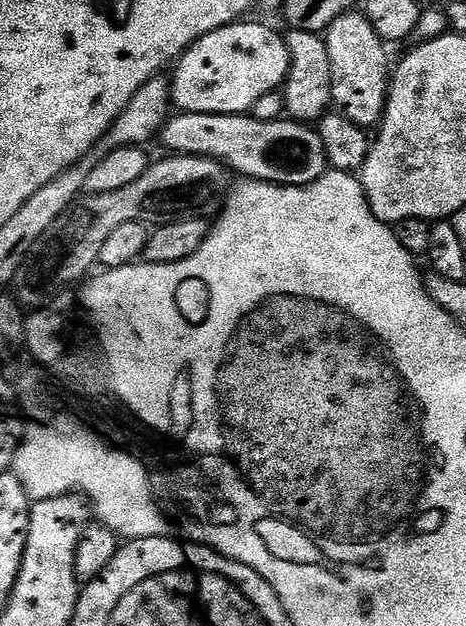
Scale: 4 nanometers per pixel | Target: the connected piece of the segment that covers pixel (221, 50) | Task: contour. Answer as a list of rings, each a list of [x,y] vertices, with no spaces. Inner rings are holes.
[[[249,22],[228,24],[207,34],[176,61],[171,75],[171,100],[180,111],[236,116],[249,114],[263,94],[276,92],[284,85],[289,77],[285,36],[265,24],[245,23]]]

